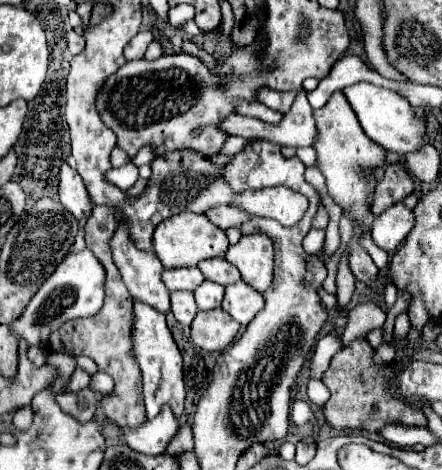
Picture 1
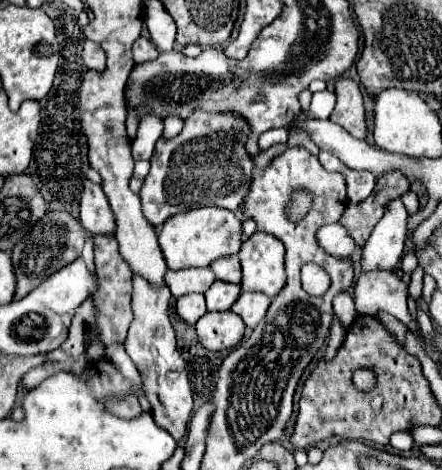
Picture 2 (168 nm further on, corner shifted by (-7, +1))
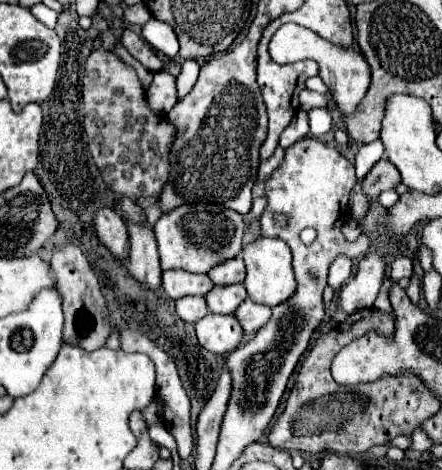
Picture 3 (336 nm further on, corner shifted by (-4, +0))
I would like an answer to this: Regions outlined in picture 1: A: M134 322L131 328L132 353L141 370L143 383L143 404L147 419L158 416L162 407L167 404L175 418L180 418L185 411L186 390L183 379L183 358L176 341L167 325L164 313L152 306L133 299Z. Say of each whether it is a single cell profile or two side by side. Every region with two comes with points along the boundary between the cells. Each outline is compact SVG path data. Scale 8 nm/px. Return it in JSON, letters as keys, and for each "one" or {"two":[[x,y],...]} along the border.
{"A":"one"}

